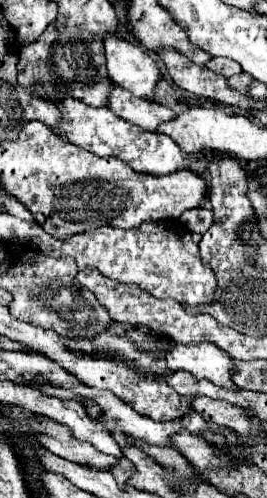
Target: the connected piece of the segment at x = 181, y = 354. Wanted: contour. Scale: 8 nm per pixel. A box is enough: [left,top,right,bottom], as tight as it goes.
[165,343,233,389]

